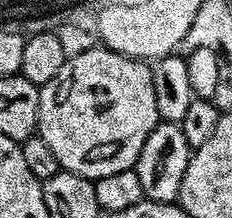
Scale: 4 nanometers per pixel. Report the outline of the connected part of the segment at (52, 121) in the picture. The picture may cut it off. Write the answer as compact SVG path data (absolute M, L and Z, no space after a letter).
M103 46L91 48L77 56L69 56L62 70L58 70L50 82L39 85L39 90L36 132L42 142L50 146L63 171L84 176L93 182L110 174L129 171L135 165L147 136L161 122L158 102L154 102L151 67L143 60L123 56L121 52L112 52Z

